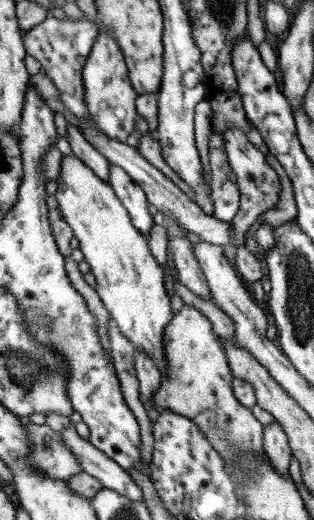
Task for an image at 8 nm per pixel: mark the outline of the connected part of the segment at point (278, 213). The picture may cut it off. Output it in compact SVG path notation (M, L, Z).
M271 153L264 155L264 159L269 167L277 174L280 187L279 200L277 201L275 208L263 212L253 224L250 224L248 228L249 236L252 236L252 240L255 242L256 240L255 236L253 236L253 232L255 232L259 223L267 223L272 227L279 226L287 221L291 221L296 217L297 213L292 188L285 171Z

